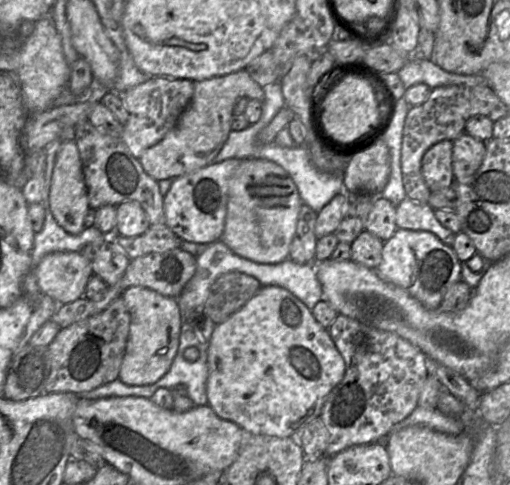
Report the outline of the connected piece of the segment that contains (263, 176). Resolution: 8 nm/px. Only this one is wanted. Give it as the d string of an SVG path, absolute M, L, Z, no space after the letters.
M262 158L240 159L241 163L228 181L228 202L221 241L238 256L262 264L277 264L289 258L290 244L302 204L298 189L280 165Z

